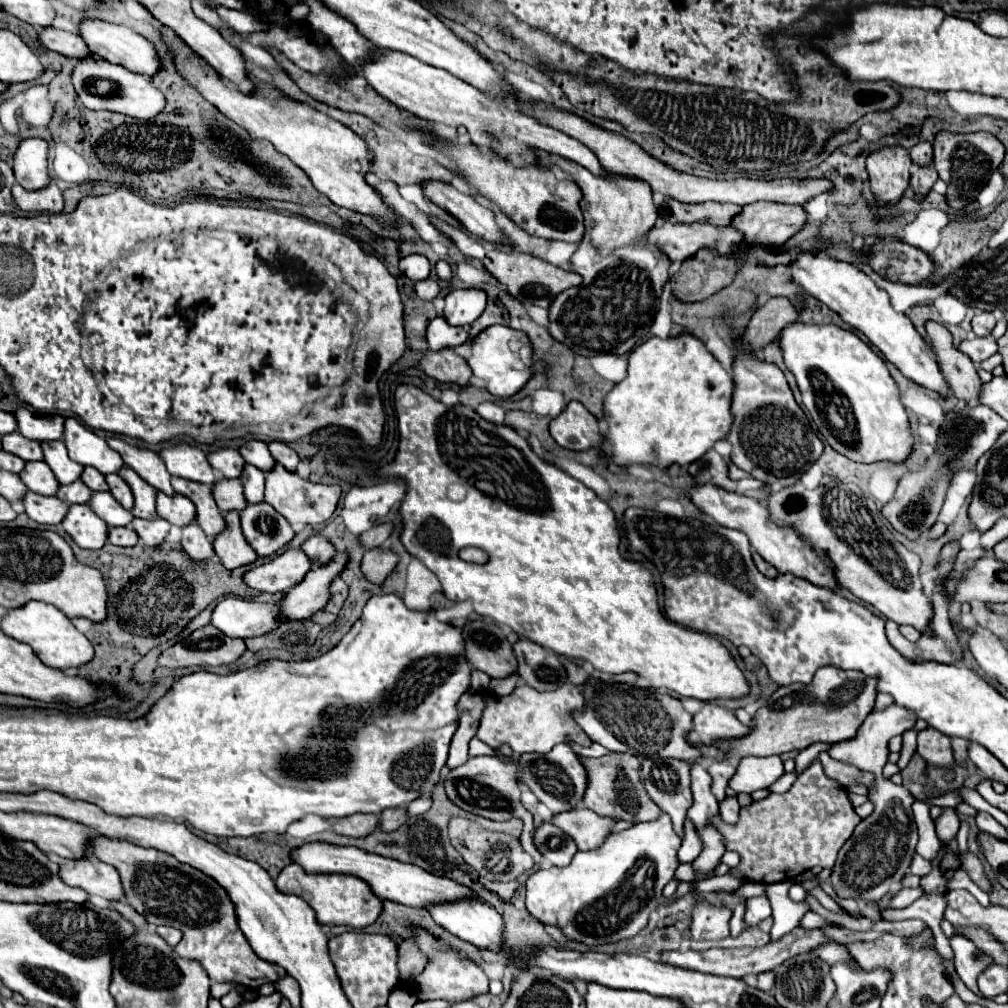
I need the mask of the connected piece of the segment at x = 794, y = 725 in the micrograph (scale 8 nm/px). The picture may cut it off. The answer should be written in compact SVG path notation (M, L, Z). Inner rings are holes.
M822 666L812 684L800 686L782 686L772 698L756 712L754 728L746 738L724 740L718 746L726 750L726 760L712 760L704 756L704 764L708 774L712 776L712 792L722 802L726 798L726 784L734 776L738 760L744 756L772 756L784 754L790 750L804 750L814 742L836 744L844 740L852 740L864 722L864 718L872 712L876 700L876 678L866 678L856 670L840 670L836 666Z

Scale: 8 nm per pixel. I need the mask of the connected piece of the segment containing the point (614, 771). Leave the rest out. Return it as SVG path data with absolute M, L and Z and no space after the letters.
M608 754L604 758L584 758L588 770L588 788L584 794L584 806L600 816L626 820L632 824L652 822L660 816L660 808L650 800L638 778L638 758L632 754Z

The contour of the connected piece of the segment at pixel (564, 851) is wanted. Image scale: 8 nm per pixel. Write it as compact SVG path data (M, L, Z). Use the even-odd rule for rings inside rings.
M542 824L540 828L536 828L534 842L538 850L554 866L568 866L576 854L576 842L572 842L572 838L568 838L554 824ZM546 844L548 844L548 852L546 852Z

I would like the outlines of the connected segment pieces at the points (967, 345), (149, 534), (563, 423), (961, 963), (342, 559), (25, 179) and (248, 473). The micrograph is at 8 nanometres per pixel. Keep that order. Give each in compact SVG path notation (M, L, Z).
M986 336L986 338L972 338L972 340L964 340L958 346L972 362L982 362L986 358L990 358L992 354L998 352L998 344L994 338Z
M134 518L130 526L136 530L140 542L146 546L160 546L170 532L170 522L166 522L164 518L154 518L154 520Z
M570 402L566 410L550 422L550 434L568 450L588 450L602 440L596 418L580 402Z
M952 936L950 946L954 950L954 966L956 972L960 976L960 980L966 984L966 988L970 988L976 996L982 996L978 986L976 986L976 978L988 968L988 966L978 966L978 948L974 942L970 942L964 936Z
M336 554L332 562L326 562L324 566L312 568L306 578L294 586L286 598L278 604L284 610L284 616L288 620L300 620L310 618L318 610L322 610L330 600L330 584L334 578L338 578L348 564L348 554Z
M28 138L20 142L14 156L16 182L26 190L42 190L50 180L48 176L48 142Z
M246 464L240 480L244 484L244 494L250 504L258 504L264 500L264 472L262 470L256 470L256 466Z

